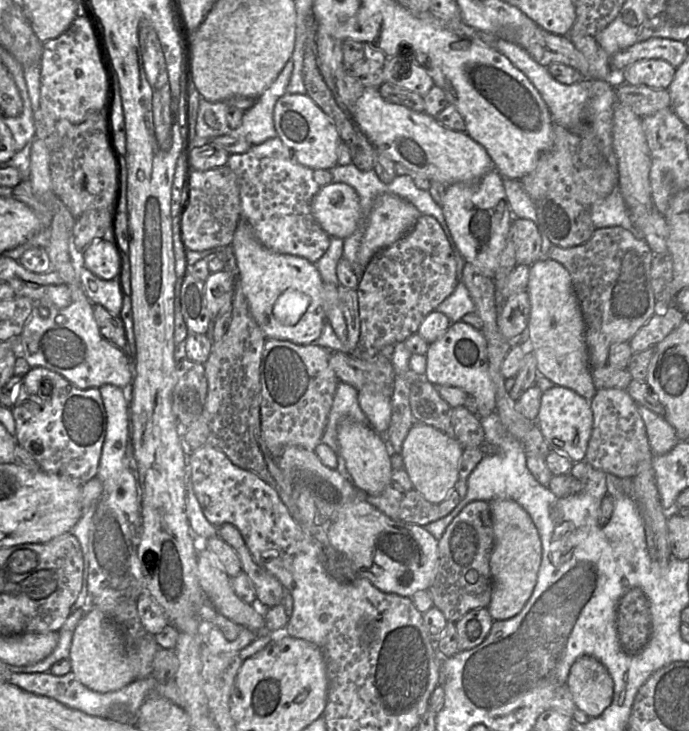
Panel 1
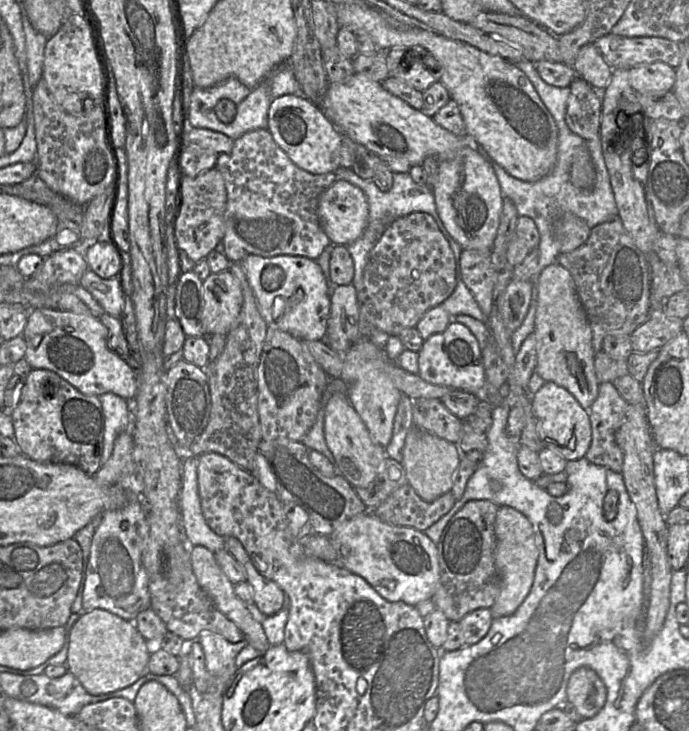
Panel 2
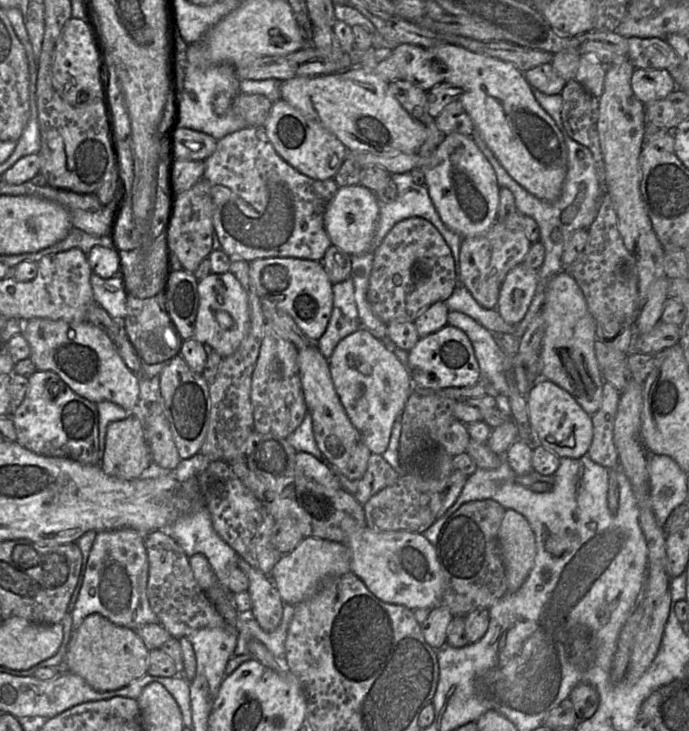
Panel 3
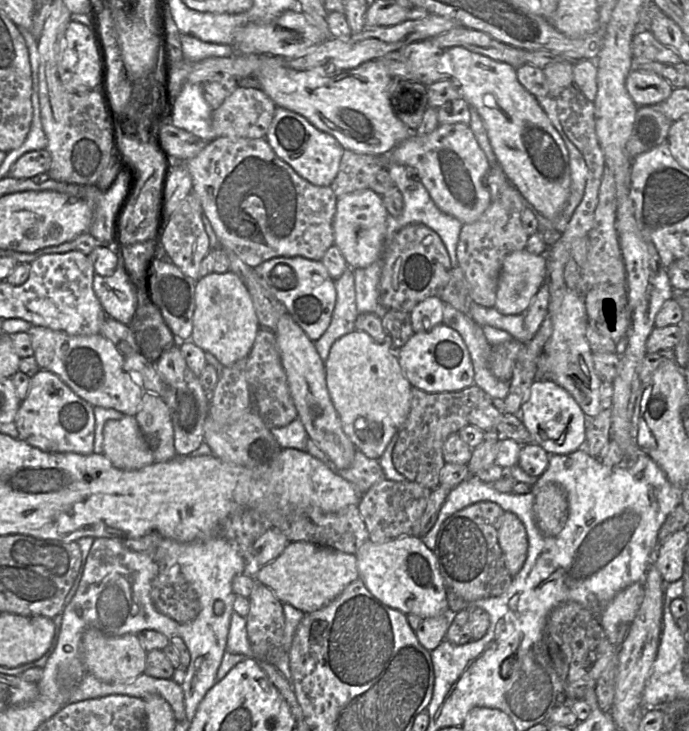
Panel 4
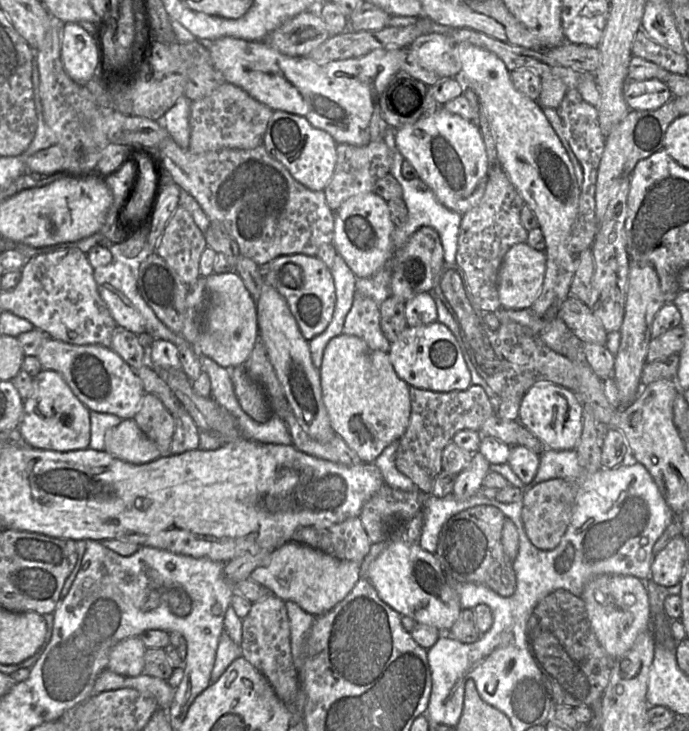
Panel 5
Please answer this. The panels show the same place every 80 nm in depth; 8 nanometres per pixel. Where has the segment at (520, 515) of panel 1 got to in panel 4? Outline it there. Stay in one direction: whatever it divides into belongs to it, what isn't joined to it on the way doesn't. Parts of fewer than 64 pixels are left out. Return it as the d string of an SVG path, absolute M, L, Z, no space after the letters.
M504 511L498 532L498 542L506 566L514 577L523 567L527 558L528 538L521 520L512 512Z

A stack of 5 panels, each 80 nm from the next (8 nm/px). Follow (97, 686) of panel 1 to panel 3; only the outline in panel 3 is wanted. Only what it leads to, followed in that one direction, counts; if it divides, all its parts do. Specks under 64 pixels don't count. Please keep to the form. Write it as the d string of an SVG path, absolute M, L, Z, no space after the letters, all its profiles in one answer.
M98 613L88 615L72 632L65 655L69 671L81 676L97 691L122 688L147 673L149 650L133 629L118 626Z

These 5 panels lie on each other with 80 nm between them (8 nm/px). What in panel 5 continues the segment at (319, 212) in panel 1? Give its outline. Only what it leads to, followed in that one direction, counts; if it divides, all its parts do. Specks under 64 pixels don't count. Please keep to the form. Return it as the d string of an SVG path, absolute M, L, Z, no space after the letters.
M373 192L358 194L345 200L335 211L333 244L355 276L367 278L390 261L394 228L387 201Z

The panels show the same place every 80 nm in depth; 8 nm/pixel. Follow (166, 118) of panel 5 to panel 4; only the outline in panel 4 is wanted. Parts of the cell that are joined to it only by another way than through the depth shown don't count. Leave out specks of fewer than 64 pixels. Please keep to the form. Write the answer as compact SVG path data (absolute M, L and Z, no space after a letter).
M186 83L171 102L165 121L203 140L212 141L216 139L212 128L212 111L203 96L203 84Z

